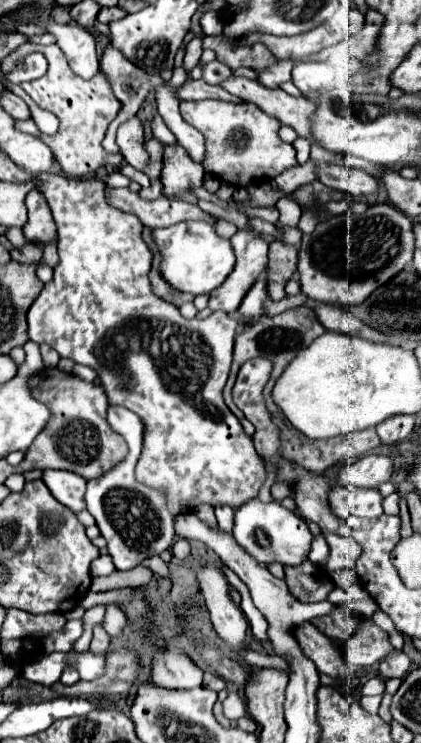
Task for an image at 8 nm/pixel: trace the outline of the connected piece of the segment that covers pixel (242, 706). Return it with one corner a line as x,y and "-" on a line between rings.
230,690
228,698
222,704
224,704
224,716
230,720
238,720
238,718
246,716
246,700
240,692

